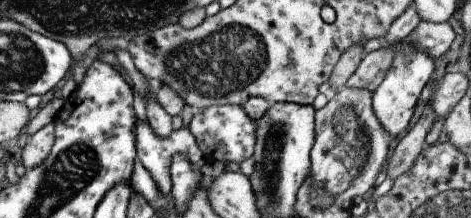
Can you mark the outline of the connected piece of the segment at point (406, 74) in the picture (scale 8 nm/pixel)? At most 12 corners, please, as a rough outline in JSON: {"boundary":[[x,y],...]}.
{"boundary":[[396,45],[371,109],[393,138],[402,133],[435,59]]}

